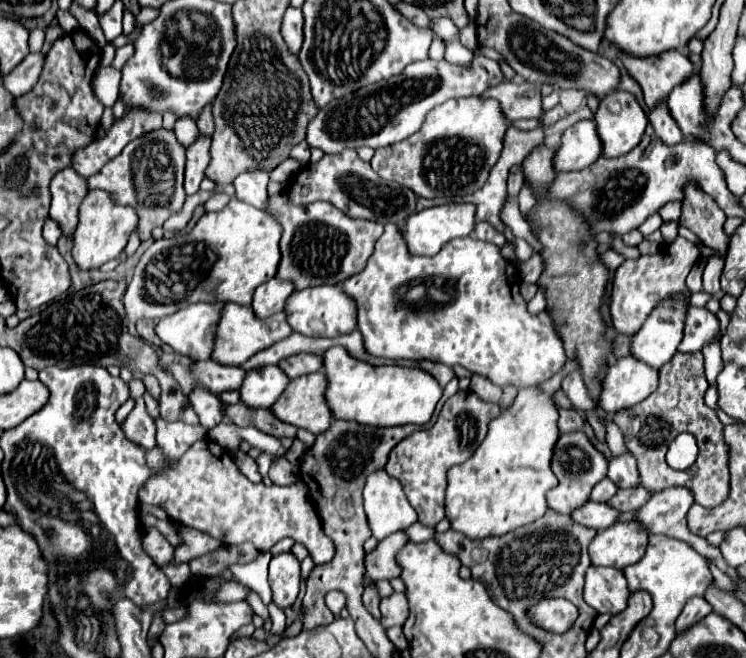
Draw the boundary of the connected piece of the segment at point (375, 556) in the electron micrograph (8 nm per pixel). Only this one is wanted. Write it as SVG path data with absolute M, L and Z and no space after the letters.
M403 530L387 536L379 542L379 546L365 556L365 570L367 578L371 580L393 580L401 574L401 566L397 562L399 550L407 544L407 534Z

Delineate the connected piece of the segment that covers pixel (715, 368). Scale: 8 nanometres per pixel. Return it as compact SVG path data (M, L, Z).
M713 340L711 344L703 346L703 356L705 356L705 374L707 374L707 380L711 384L715 384L715 378L717 378L719 372L721 372L721 348L719 348L719 340Z

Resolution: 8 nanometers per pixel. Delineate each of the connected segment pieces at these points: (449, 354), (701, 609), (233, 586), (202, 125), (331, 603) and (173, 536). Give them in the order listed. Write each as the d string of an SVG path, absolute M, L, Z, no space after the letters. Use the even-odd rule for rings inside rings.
M387 224L365 270L351 276L351 280L345 280L341 288L357 302L357 330L361 332L365 350L371 356L433 360L445 366L459 364L471 374L487 376L497 386L531 386L545 382L557 374L567 360L551 310L547 308L539 314L531 314L527 310L527 302L519 296L515 264L501 256L499 246L481 242L473 236L451 240L437 256L431 258L411 256L407 252L403 232L395 224Z
M695 596L695 598L687 600L683 612L681 612L679 618L677 618L677 632L683 632L685 628L689 628L691 624L695 624L695 622L701 620L703 616L707 616L709 612L711 612L711 606L707 604L705 598Z
M227 582L221 586L221 590L217 592L215 600L219 602L231 602L231 600L245 600L247 594L251 592L249 586L241 584L241 582Z
M207 104L207 106L201 110L201 114L199 114L199 118L197 118L197 126L199 126L199 132L203 132L203 134L211 134L211 132L213 132L211 104Z
M331 590L331 592L327 592L325 594L325 604L327 604L327 608L337 616L339 612L341 612L341 608L345 606L345 596L343 592L339 592L339 590Z
M154 519L154 526L165 536L166 540L176 548L180 543L179 538L174 526L169 520Z

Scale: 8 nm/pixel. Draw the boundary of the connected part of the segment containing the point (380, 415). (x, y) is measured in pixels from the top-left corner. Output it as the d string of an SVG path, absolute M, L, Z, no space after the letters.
M329 348L323 354L323 370L327 376L325 400L335 420L357 422L365 426L423 426L431 420L441 398L441 388L431 374L407 366L371 366L347 356L345 348Z

